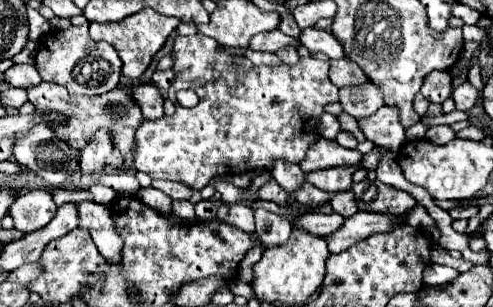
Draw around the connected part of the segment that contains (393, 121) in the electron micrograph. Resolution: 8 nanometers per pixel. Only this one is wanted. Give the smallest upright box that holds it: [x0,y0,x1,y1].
[357,107,405,151]

